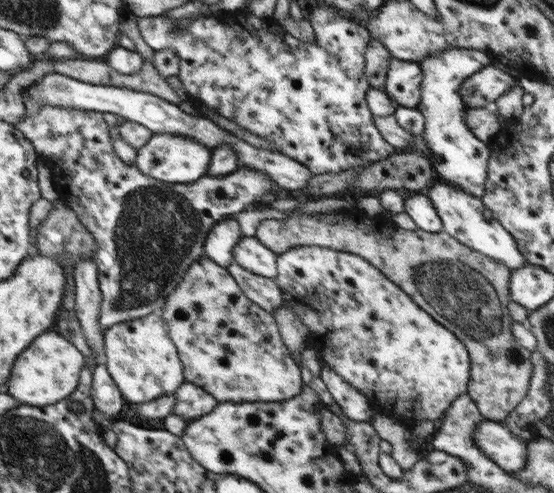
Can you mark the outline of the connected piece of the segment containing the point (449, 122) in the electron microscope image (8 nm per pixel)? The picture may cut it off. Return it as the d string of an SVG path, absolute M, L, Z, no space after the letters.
M447 48L443 53L428 57L417 64L421 67L423 78L420 85L420 102L415 108L424 117L421 136L436 178L481 198L489 150L463 124L463 109L466 107L461 102L461 96L457 96L457 90L460 90L461 83L469 78L469 75L479 71L481 67L490 65L491 59L478 50Z

